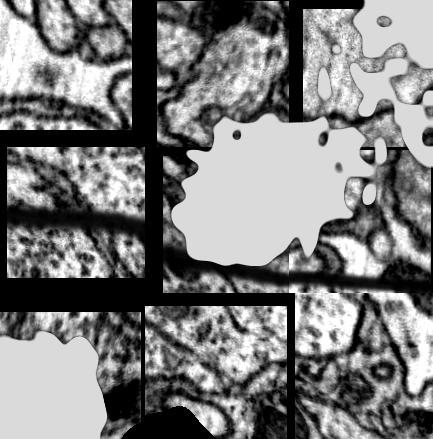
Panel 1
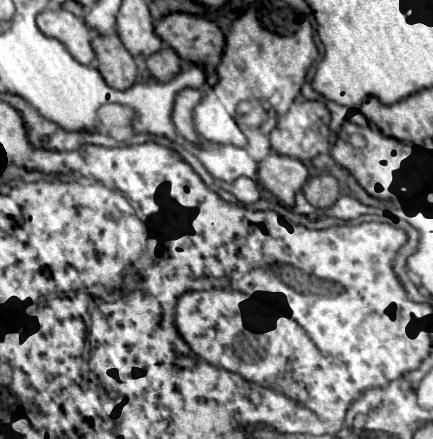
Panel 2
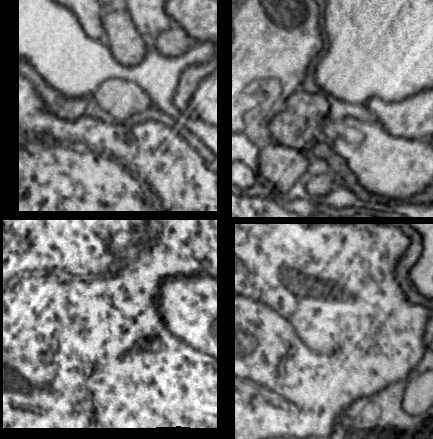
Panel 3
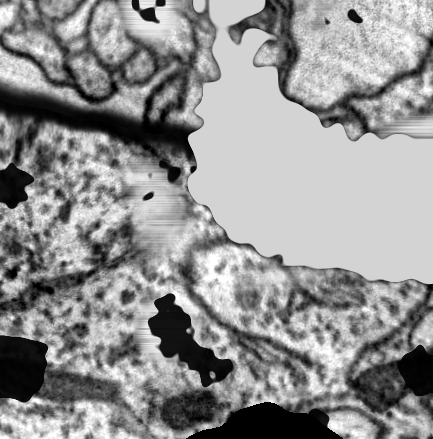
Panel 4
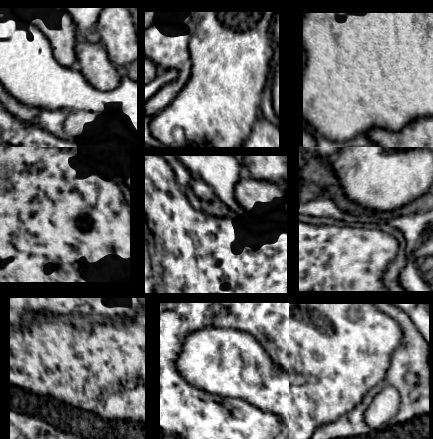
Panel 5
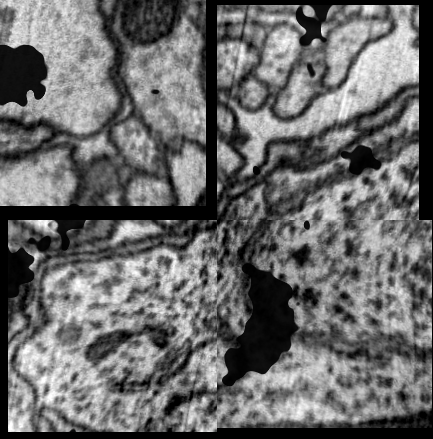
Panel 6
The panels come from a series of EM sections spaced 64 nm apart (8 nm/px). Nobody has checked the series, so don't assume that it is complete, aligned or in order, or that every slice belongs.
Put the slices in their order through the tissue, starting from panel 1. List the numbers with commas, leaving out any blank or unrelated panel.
1, 2, 3, 4, 5, 6

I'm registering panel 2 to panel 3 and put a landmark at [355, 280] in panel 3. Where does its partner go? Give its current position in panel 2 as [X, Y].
[362, 277]

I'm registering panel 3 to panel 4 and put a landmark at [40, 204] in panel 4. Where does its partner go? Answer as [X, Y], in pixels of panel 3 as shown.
[53, 205]

